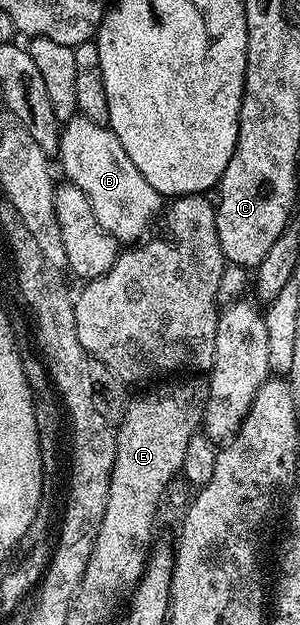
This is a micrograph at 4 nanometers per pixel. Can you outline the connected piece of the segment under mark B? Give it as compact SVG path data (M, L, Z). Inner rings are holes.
M81 115L67 121L60 133L59 160L61 166L64 167L65 174L68 175L65 177L74 186L78 186L78 190L82 190L82 194L86 194L86 198L90 198L94 218L98 218L98 226L102 226L102 230L106 230L117 242L136 242L149 235L148 227L151 226L152 219L156 215L158 215L157 217L161 215L162 197L158 190L154 190L154 186L150 186L150 182L146 182L146 178L142 178L138 166L134 166L134 162L130 162L130 154L126 154L126 150L122 150L122 142L118 142L111 127L95 124Z

